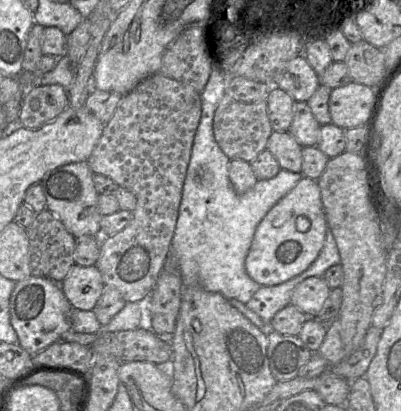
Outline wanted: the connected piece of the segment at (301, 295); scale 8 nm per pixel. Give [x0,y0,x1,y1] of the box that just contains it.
[290,276,330,317]

